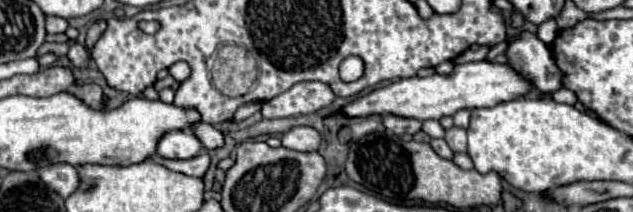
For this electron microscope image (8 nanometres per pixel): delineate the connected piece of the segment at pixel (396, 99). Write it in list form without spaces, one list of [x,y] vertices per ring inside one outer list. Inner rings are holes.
[[[468,62],[468,64],[456,64],[452,74],[440,76],[432,74],[428,78],[406,78],[396,80],[384,88],[372,90],[366,96],[360,96],[346,106],[340,108],[342,116],[348,118],[364,118],[364,116],[386,116],[394,114],[400,118],[416,118],[420,122],[424,120],[440,120],[442,116],[454,116],[462,108],[482,108],[482,106],[496,106],[500,102],[508,102],[514,98],[520,98],[532,88],[526,78],[518,78],[514,70],[506,64],[492,64],[492,62]]]

